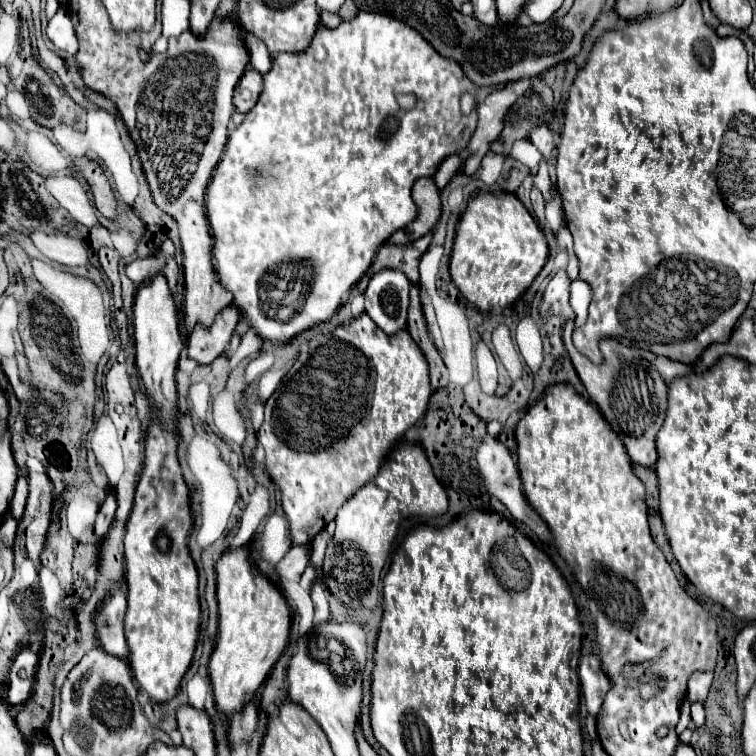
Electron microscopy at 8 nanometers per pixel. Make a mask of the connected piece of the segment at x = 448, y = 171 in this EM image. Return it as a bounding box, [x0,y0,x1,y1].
[434,155,464,189]

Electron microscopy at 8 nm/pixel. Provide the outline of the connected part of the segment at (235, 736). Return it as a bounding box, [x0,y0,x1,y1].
[228,689,260,743]

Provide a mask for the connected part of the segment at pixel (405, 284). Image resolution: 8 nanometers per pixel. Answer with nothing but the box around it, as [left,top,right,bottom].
[366,271,410,335]

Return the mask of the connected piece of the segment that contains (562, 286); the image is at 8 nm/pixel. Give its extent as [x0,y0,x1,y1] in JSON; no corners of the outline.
[542,271,574,319]

